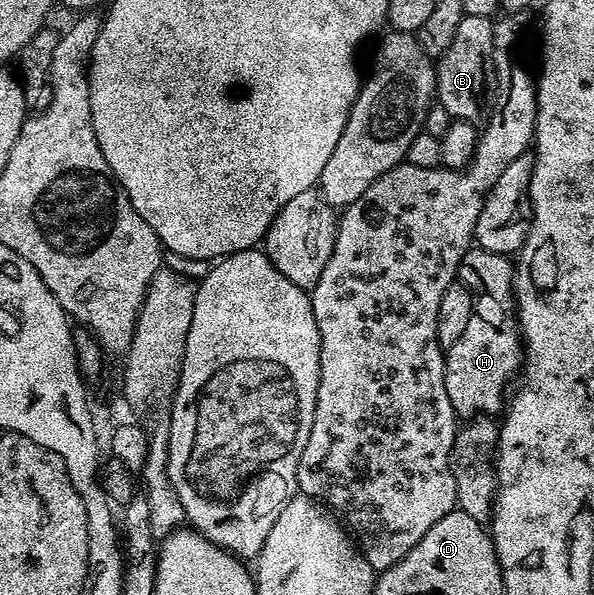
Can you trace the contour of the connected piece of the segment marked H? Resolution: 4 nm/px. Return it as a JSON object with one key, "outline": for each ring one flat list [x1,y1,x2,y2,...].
{"outline":[[473,247,462,259,458,280,472,293,472,314,466,331,462,331,462,339,446,350,446,395,450,395,457,418,496,415,505,408,508,380,521,372,524,363,524,347,516,320,514,265,505,254]]}

